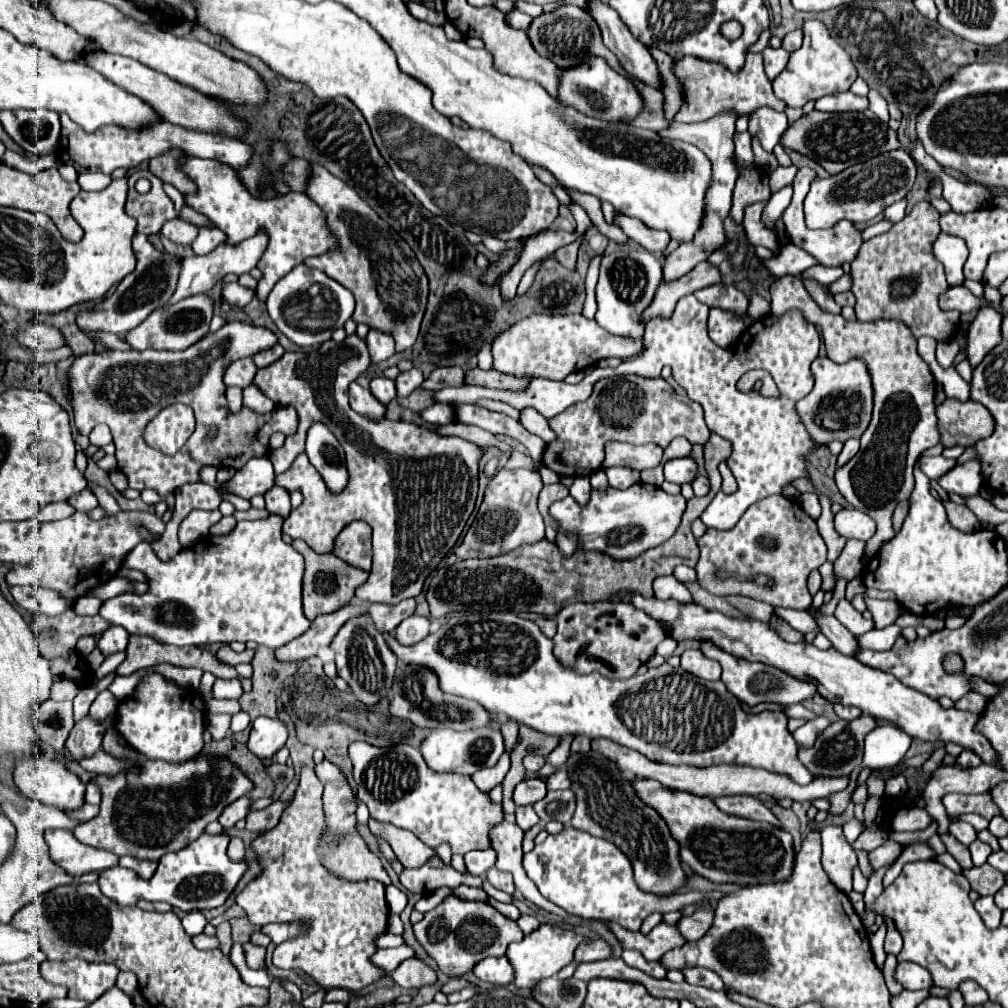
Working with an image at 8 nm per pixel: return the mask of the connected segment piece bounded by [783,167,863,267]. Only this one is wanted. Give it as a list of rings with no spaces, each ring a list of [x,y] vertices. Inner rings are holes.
[[[803,167],[797,171],[795,175],[795,181],[793,181],[793,201],[791,205],[785,209],[783,213],[783,221],[785,221],[785,229],[787,229],[787,235],[791,237],[793,245],[805,249],[807,253],[811,253],[821,265],[843,265],[843,263],[851,263],[853,257],[857,255],[857,249],[863,245],[861,241],[861,233],[855,229],[853,223],[847,223],[847,221],[841,221],[841,225],[835,225],[833,229],[819,229],[819,231],[809,231],[807,225],[805,225],[805,219],[803,219],[803,199],[809,191],[809,185],[811,181],[815,179],[815,171],[809,169],[809,167]]]

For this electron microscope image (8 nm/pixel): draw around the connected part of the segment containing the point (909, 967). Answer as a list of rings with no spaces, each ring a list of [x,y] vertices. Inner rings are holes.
[[[909,961],[897,965],[895,977],[905,989],[931,989],[933,987],[931,973],[923,969],[921,965],[913,965]]]

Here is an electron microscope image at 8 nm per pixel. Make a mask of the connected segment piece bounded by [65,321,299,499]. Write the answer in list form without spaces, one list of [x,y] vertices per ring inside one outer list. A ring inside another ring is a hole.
[[[231,321],[225,323],[219,331],[215,333],[207,333],[201,341],[197,341],[197,345],[191,345],[185,351],[155,351],[155,349],[147,349],[147,351],[93,351],[93,353],[85,353],[75,357],[73,365],[69,367],[69,385],[65,391],[65,397],[69,401],[69,405],[73,407],[73,421],[75,427],[81,435],[89,435],[93,431],[95,425],[105,423],[111,429],[113,435],[113,443],[117,447],[117,461],[119,461],[119,471],[125,473],[125,477],[129,479],[129,487],[133,489],[155,489],[159,493],[161,499],[171,497],[179,487],[187,485],[187,483],[199,483],[199,471],[201,467],[209,465],[215,469],[221,467],[233,467],[233,469],[241,469],[249,459],[253,457],[263,457],[269,453],[269,439],[273,433],[283,433],[283,435],[295,435],[297,433],[297,411],[293,407],[275,407],[271,413],[255,413],[247,407],[243,407],[239,413],[231,413],[227,399],[225,399],[225,383],[223,383],[223,373],[229,367],[231,361],[237,361],[241,357],[251,357],[257,351],[269,349],[277,343],[277,337],[265,329],[265,327],[255,327],[243,321]],[[173,403],[187,403],[193,411],[195,411],[195,419],[197,419],[197,429],[195,433],[189,437],[189,441],[185,443],[185,447],[181,447],[173,457],[159,453],[157,449],[149,447],[143,439],[143,431],[145,425],[165,407],[173,405]],[[217,425],[217,437],[213,437],[211,441],[207,441],[207,433],[209,427]]]

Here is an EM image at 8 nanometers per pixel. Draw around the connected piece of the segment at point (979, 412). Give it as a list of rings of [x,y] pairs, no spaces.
[[[947,399],[937,407],[937,419],[939,419],[939,433],[941,433],[941,443],[945,447],[961,445],[961,447],[973,447],[979,439],[985,439],[993,433],[993,415],[975,401],[957,401],[957,399]]]

